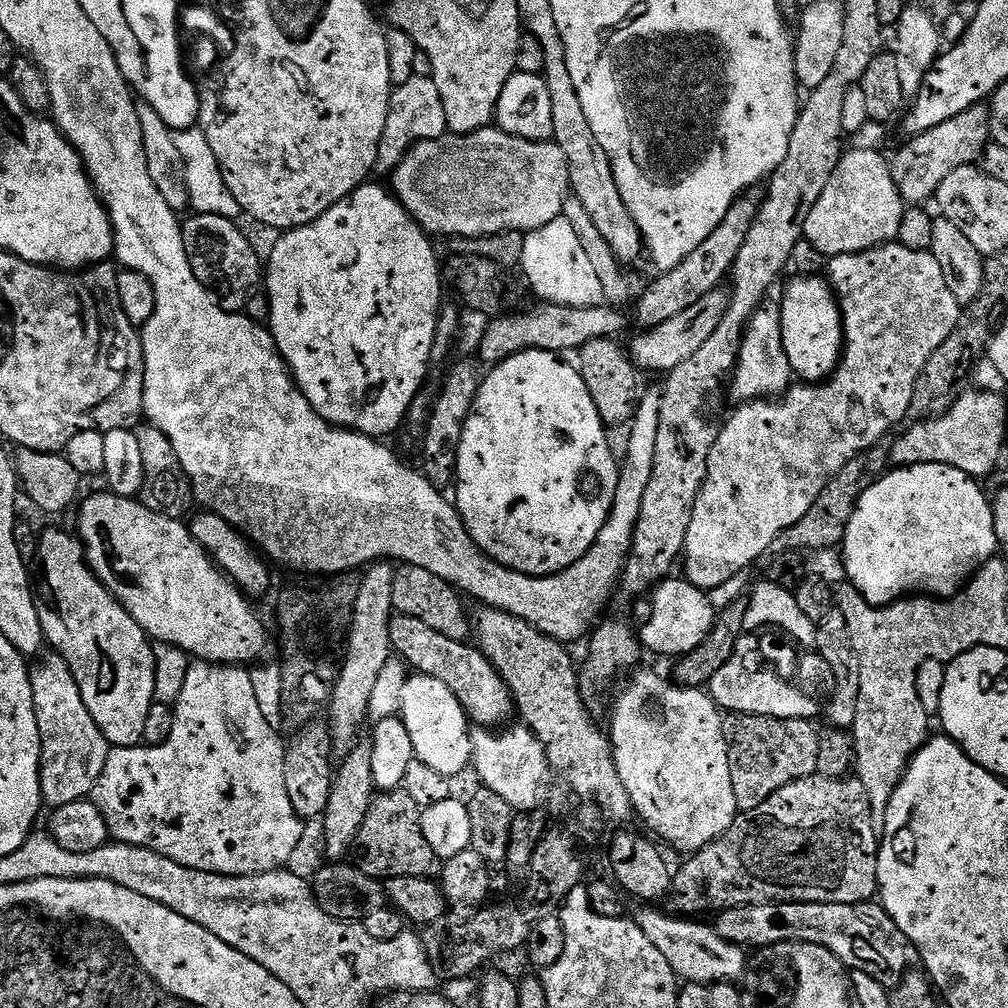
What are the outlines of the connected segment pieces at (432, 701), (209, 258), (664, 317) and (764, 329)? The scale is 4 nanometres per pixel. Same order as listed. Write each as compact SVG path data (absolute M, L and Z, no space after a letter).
M408 679L402 686L398 715L408 728L410 742L416 746L415 759L424 760L426 766L434 766L438 774L449 778L456 778L464 767L471 765L472 740L466 732L464 736L464 708L449 696L448 687L441 680Z
M192 214L189 220L183 221L184 245L186 254L190 258L190 266L194 270L194 278L202 282L202 286L212 293L217 304L227 312L239 313L247 302L249 293L257 291L262 280L262 256L252 249L250 241L244 237L244 232L239 228L240 224L235 220L227 220L214 214Z
M745 194L734 201L730 210L726 210L726 218L712 231L710 238L694 250L674 270L660 272L657 280L645 290L636 304L636 320L645 329L658 326L677 314L682 314L689 306L694 306L698 298L706 298L715 288L721 287L729 279L734 262L738 258L738 250L742 250L742 242L746 242L746 234L750 234L750 226L754 226L754 218L760 209L760 200Z
M765 303L757 309L745 327L744 337L740 343L740 356L736 359L736 371L730 377L732 396L736 399L736 402L776 398L788 391L793 380L794 373L790 366L790 358L786 358L786 350L782 342L782 322L780 321L779 307L775 303Z

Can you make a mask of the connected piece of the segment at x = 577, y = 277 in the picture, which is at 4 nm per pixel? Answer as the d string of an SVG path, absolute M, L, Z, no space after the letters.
M563 218L527 233L520 259L524 276L537 301L562 306L597 308L603 299L602 285L594 274L593 264L582 250L573 227Z

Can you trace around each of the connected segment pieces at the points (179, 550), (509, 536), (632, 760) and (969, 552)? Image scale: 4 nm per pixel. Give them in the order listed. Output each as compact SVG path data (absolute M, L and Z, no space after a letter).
M103 494L104 496L92 496L88 500L88 504L81 503L80 508L80 532L78 531L78 539L84 545L84 551L88 558L88 565L92 568L92 573L96 575L108 587L109 592L120 601L123 608L128 609L130 618L134 618L134 622L138 622L138 626L142 626L144 633L156 642L167 642L184 649L192 658L206 658L210 664L238 664L248 666L264 652L264 628L260 624L256 624L256 612L252 608L248 608L249 601L242 598L239 591L234 590L231 583L226 582L223 575L218 574L216 563L212 561L208 553L203 551L199 544L192 539L191 527L186 526L184 520L165 520L158 514L153 512L145 512L144 505L139 502L129 502L123 496L113 496L111 494Z
M530 348L527 352L514 354L495 365L489 371L492 373L489 376L487 373L480 381L476 401L472 412L466 418L458 446L454 503L460 511L460 517L470 538L474 538L476 545L494 562L527 576L552 576L556 572L564 572L588 553L590 546L594 546L602 526L608 521L616 487L620 481L620 464L615 456L610 454L610 449L606 444L607 427L594 406L594 398L590 398L590 390L586 390L586 382L580 377L579 371L573 365L571 368L560 360L563 359L557 353L539 352L536 348Z
M640 671L627 677L628 685L612 704L612 757L638 820L640 816L653 837L661 836L670 847L691 854L726 834L738 815L722 712L707 691L682 688L669 677Z
M910 464L907 466L896 466L885 471L879 480L875 480L864 493L860 495L860 500L856 503L854 514L848 523L848 529L844 535L842 551L844 551L844 572L847 583L853 584L862 594L862 598L867 604L883 606L892 604L895 600L902 600L911 597L913 594L923 594L928 598L947 598L958 593L965 584L975 575L975 572L988 560L993 559L998 552L999 544L997 534L993 526L992 504L984 497L984 492L979 488L977 479L967 476L962 470L954 466L945 464Z

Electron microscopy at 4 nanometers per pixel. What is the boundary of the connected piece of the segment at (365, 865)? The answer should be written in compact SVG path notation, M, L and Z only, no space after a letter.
M403 790L377 795L370 810L366 810L362 830L356 835L354 867L381 882L407 876L427 880L439 877L442 861L438 854L434 854L430 842L426 842L426 834L422 834L421 811L414 798Z

